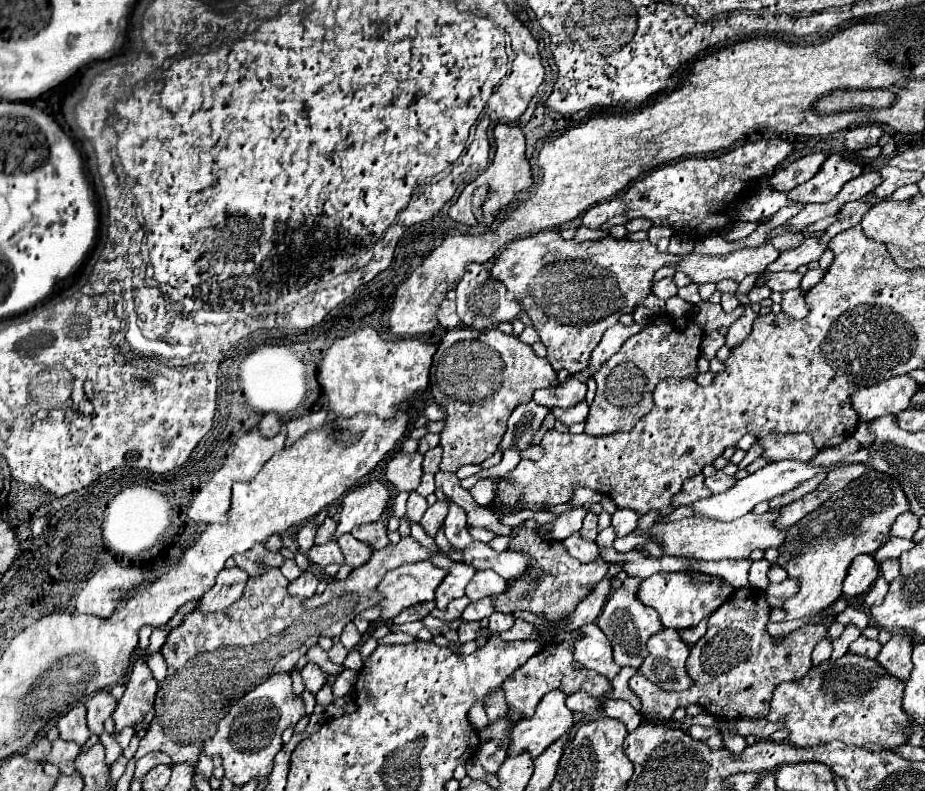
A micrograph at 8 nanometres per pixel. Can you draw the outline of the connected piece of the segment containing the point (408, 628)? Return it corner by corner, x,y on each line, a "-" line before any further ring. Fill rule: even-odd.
417,620
417,622
409,622
409,624
393,624
391,626
391,630
393,632
401,631
411,634
411,636
417,636
417,634
419,634
419,630
423,630
423,628
425,628
425,624
423,624
421,620

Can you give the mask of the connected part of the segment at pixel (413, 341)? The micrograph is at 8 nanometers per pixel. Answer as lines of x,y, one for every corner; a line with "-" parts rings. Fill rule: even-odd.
375,326
357,328
345,338
337,338
325,352
317,380
329,398
329,416
325,426
339,418
349,418
359,412
393,418
407,400
423,394
429,386
429,368
437,346
419,338
385,340

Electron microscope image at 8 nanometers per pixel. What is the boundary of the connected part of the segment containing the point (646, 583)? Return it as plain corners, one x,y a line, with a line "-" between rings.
657,572
641,582
639,600
659,612
663,626
681,630
697,626
703,618
711,616
711,612
717,610
733,592
735,588
719,576
703,572

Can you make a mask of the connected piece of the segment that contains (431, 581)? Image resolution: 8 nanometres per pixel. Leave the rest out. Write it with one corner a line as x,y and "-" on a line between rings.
429,560
415,562
415,564
403,564
395,570
389,570
385,578
379,582
381,590
381,620
391,620
405,608
433,600
435,588
443,580
447,570
433,568

